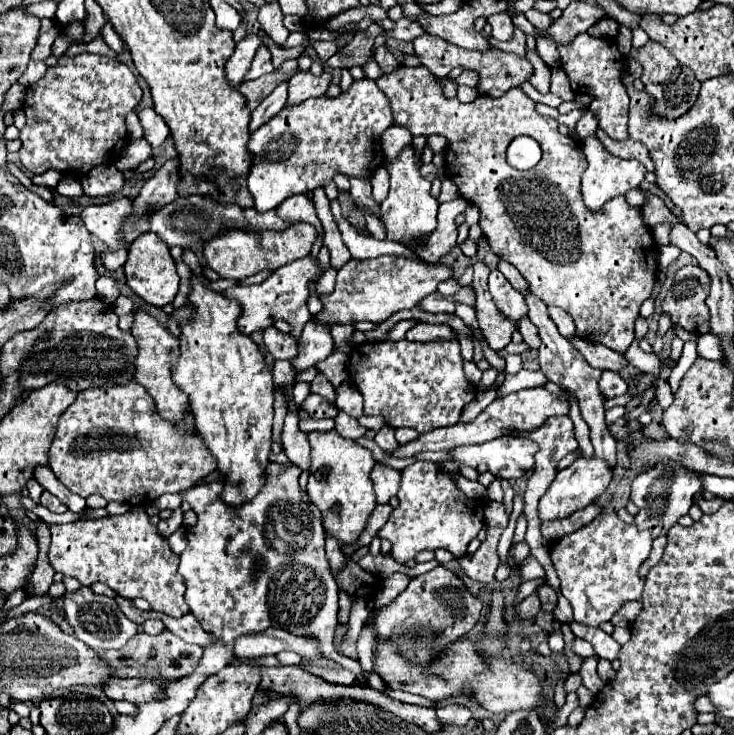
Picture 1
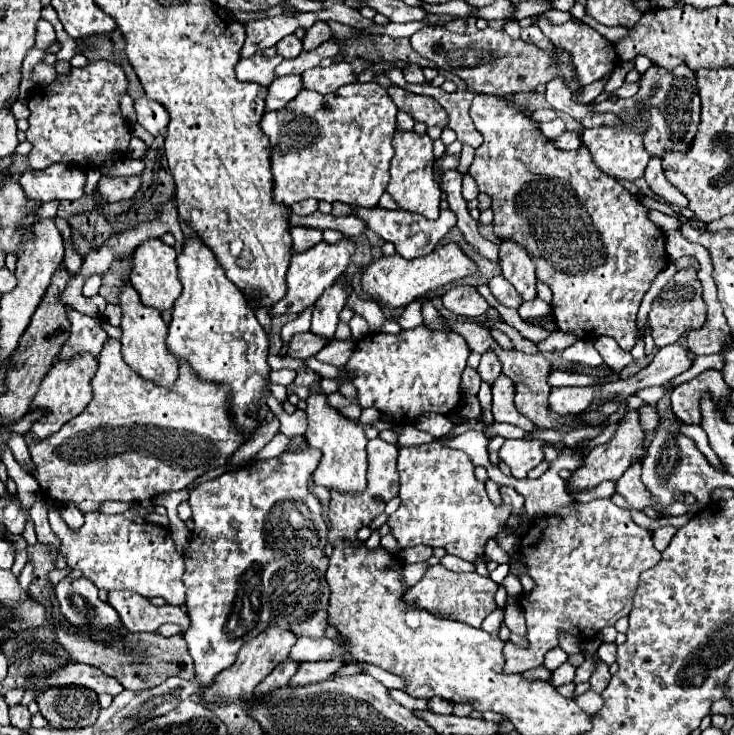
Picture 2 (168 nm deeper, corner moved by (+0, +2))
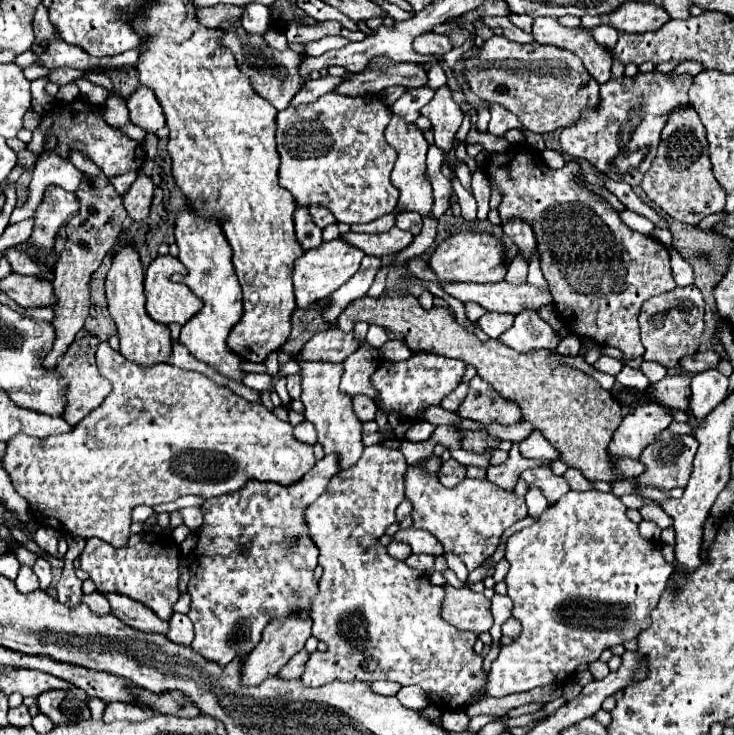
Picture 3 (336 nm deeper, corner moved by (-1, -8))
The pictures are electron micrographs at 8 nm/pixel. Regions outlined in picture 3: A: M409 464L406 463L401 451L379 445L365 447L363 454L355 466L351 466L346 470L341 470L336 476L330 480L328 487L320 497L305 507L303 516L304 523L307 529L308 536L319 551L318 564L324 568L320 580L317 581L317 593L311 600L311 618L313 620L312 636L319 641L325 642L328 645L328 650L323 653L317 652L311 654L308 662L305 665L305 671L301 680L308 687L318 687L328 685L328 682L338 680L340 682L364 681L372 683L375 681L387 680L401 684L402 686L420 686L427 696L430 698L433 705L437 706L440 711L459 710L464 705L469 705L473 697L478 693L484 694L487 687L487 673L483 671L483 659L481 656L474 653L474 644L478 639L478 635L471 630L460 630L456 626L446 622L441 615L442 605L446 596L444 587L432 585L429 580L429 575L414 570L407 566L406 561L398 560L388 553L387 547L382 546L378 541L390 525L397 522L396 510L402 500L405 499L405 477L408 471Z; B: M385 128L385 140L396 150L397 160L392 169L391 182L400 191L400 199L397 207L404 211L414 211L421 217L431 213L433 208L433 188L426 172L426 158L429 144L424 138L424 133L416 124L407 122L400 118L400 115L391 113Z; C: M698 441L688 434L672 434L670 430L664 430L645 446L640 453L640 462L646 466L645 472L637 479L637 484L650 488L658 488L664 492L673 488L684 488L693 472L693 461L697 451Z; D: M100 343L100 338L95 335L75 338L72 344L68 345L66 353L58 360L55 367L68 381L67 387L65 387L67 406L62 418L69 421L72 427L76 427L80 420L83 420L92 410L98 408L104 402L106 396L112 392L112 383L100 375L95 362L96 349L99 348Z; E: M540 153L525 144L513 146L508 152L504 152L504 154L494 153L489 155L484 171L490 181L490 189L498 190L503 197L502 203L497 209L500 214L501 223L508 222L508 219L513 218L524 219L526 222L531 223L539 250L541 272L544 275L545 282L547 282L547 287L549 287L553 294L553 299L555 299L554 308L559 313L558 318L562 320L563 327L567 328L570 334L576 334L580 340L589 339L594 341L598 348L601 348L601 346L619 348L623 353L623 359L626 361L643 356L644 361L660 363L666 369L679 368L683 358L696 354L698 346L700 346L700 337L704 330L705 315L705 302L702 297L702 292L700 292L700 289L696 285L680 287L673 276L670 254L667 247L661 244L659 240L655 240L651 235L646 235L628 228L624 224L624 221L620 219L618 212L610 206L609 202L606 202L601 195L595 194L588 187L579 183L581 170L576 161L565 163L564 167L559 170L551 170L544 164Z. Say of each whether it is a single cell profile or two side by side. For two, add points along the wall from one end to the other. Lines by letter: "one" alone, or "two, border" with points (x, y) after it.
A: one
B: one
C: one
D: one
E: two, border (678, 286), (649, 297), (641, 305), (637, 320), (640, 341), (644, 348), (643, 355)

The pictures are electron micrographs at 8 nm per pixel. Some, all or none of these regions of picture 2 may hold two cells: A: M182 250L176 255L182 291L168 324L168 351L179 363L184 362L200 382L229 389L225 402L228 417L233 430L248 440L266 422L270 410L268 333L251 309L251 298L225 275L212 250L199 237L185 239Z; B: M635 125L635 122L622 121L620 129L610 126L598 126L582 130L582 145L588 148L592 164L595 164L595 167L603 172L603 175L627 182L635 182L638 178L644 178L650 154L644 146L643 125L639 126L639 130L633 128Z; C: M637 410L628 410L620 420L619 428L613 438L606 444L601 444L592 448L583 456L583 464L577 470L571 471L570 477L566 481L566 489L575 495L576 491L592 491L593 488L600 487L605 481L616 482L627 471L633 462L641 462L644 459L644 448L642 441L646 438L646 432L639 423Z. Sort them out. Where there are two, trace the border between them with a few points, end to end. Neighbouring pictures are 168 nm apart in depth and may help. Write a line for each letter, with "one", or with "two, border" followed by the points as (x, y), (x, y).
A: one
B: one
C: one

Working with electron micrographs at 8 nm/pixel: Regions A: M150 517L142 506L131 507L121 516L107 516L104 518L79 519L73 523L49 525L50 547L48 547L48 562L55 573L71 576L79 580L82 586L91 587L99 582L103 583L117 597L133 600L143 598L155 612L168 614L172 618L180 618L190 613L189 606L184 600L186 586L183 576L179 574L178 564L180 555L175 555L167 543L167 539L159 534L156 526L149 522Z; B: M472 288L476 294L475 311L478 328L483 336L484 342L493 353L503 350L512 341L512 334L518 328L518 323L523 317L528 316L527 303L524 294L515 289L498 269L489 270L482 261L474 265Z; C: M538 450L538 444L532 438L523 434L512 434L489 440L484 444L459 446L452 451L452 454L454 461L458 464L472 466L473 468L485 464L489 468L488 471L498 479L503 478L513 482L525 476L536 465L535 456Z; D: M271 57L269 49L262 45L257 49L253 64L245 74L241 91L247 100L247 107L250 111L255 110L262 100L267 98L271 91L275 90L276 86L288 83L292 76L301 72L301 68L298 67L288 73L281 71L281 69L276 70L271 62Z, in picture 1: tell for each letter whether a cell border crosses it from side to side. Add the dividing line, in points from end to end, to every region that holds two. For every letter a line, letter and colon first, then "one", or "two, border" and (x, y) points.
A: one
B: two, border (490, 271), (487, 276), (487, 288), (491, 299), (506, 317), (517, 323)
C: one
D: two, border (275, 70), (255, 79), (244, 81)

